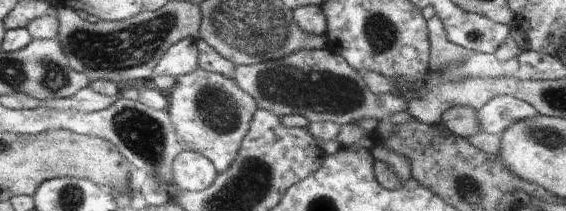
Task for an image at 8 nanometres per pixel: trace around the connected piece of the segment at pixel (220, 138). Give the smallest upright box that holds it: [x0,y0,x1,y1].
[167,68,258,173]

